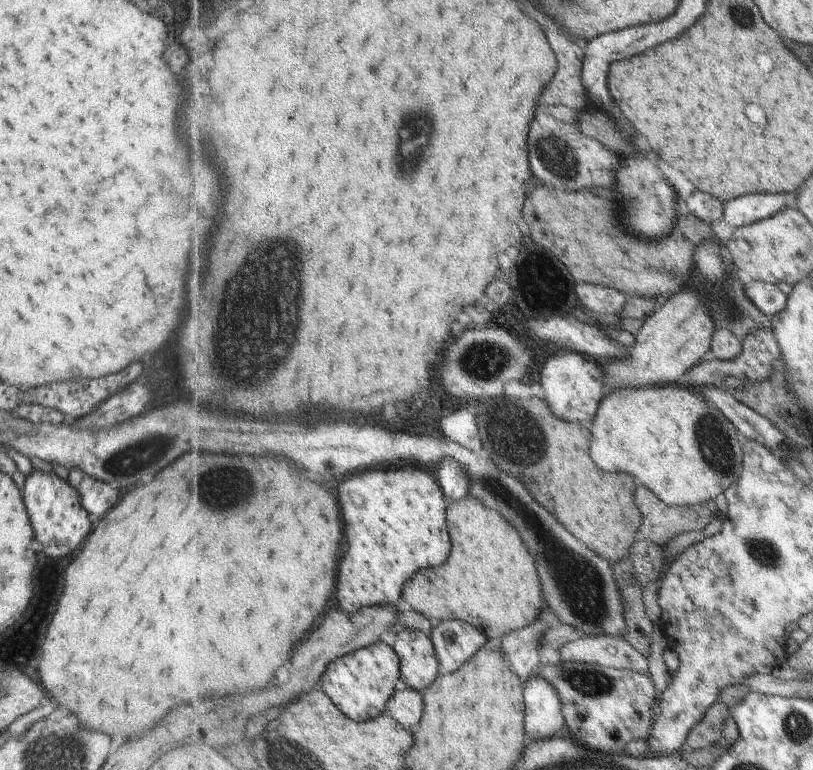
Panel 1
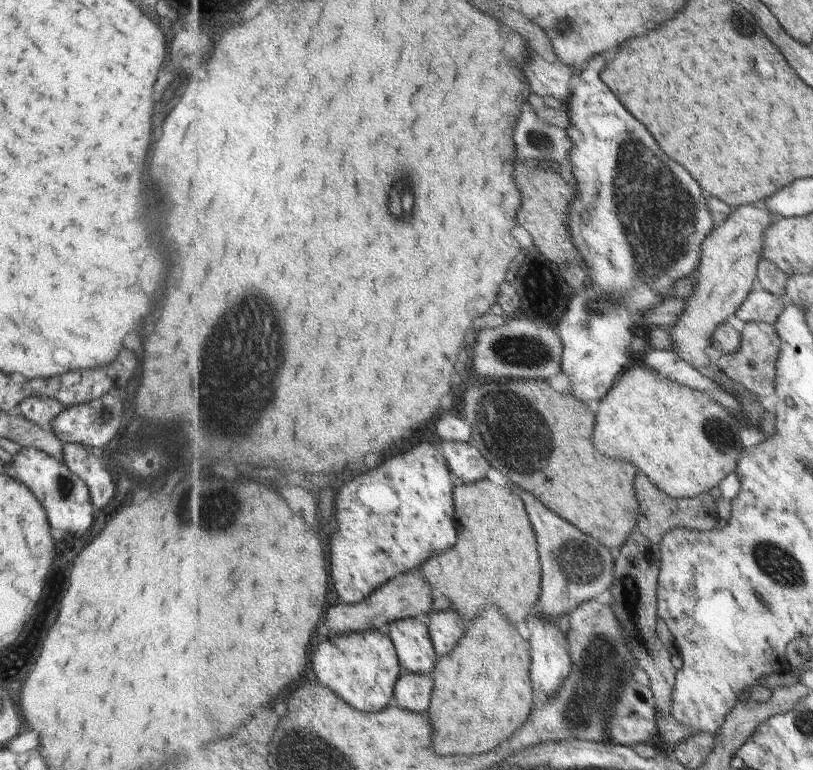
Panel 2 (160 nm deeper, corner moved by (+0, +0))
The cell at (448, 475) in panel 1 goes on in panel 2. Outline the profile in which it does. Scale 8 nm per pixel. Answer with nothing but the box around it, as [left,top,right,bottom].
[442,441,492,484]

